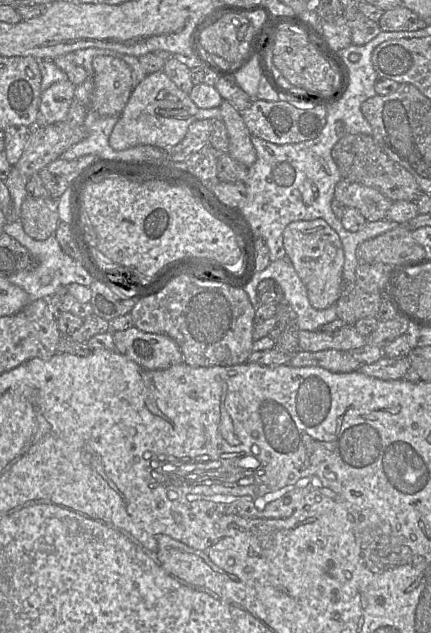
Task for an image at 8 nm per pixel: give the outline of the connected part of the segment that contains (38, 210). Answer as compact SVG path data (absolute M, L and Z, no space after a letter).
M26 197L21 204L20 222L28 236L44 241L55 235L61 222L57 199L51 197Z

